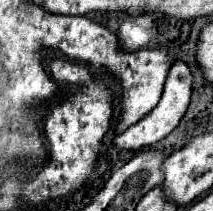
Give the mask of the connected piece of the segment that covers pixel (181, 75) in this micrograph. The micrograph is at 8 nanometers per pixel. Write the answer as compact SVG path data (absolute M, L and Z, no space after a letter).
M177 60L169 70L169 76L167 76L167 82L165 82L165 92L163 92L159 104L147 116L143 116L137 124L129 126L123 134L119 134L113 144L117 148L127 148L127 150L139 150L139 148L149 148L149 146L157 144L161 138L165 138L179 124L183 114L187 112L191 92L193 92L193 74L183 60Z

